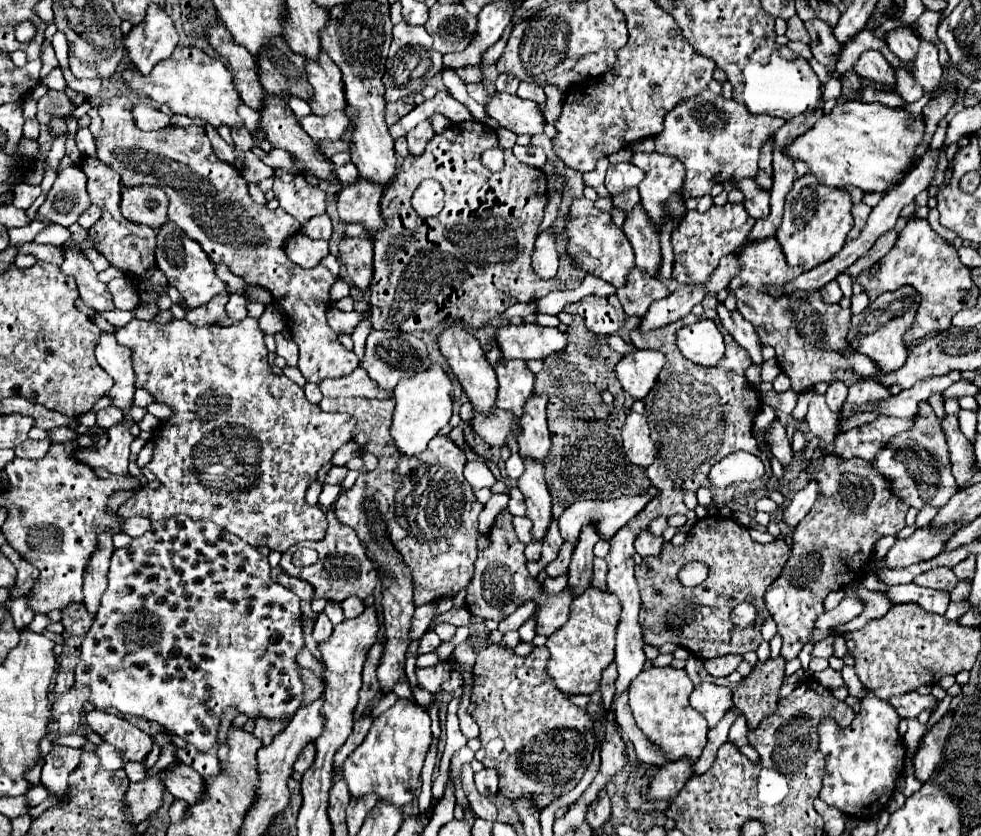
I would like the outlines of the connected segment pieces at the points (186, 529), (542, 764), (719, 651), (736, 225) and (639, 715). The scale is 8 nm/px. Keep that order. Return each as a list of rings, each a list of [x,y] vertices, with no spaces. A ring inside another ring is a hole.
[[[175,515],[169,519],[153,521],[151,529],[143,535],[133,539],[129,547],[115,549],[109,569],[109,587],[105,595],[101,597],[101,611],[97,613],[97,619],[93,621],[91,629],[87,631],[87,637],[83,641],[81,661],[75,669],[75,689],[87,687],[91,693],[91,703],[97,709],[117,709],[119,713],[131,713],[145,719],[151,719],[165,727],[167,731],[183,737],[187,743],[195,745],[199,751],[211,751],[217,747],[217,733],[221,729],[221,719],[227,709],[235,709],[241,715],[247,715],[249,719],[287,719],[291,717],[297,707],[303,703],[303,681],[301,681],[301,667],[297,663],[297,653],[303,651],[303,629],[301,629],[301,609],[297,595],[277,583],[271,581],[271,565],[265,555],[261,555],[255,547],[251,547],[247,541],[239,539],[237,535],[225,531],[223,527],[217,527],[215,523],[209,523],[205,519],[193,521],[187,515]]]
[[[473,633],[469,635],[469,643],[477,655],[473,669],[475,687],[471,697],[477,707],[471,715],[481,729],[481,749],[475,753],[475,759],[499,773],[499,793],[515,801],[519,797],[529,797],[535,793],[561,797],[575,789],[593,757],[593,721],[583,709],[575,707],[553,685],[553,679],[545,671],[549,659],[547,647],[535,647],[529,655],[521,657],[511,647],[489,643],[489,633]]]
[[[703,517],[699,519],[689,535],[687,541],[681,547],[673,547],[671,543],[663,545],[663,553],[653,559],[643,559],[641,565],[635,567],[635,579],[639,583],[639,591],[641,591],[641,625],[645,631],[645,643],[661,647],[667,641],[673,641],[685,649],[689,649],[695,657],[699,659],[713,659],[713,657],[721,657],[721,655],[745,655],[747,651],[757,651],[761,639],[761,625],[770,616],[770,613],[765,607],[763,595],[765,589],[777,579],[777,575],[781,575],[785,563],[789,557],[789,545],[781,539],[775,539],[767,545],[757,543],[751,539],[749,529],[739,525],[733,517]],[[691,561],[703,561],[709,567],[709,575],[707,579],[697,585],[697,587],[685,587],[679,581],[679,571],[691,563]],[[741,601],[751,601],[757,607],[759,617],[757,623],[745,631],[739,631],[733,623],[731,623],[731,609],[741,603]]]
[[[725,203],[723,207],[713,205],[709,211],[687,211],[685,221],[679,223],[679,227],[671,233],[671,243],[675,251],[675,267],[673,267],[673,279],[677,279],[681,285],[705,285],[711,277],[711,273],[717,269],[721,257],[731,255],[745,243],[745,235],[755,225],[755,219],[751,219],[741,203]]]
[[[671,665],[667,667],[649,667],[637,675],[637,679],[629,685],[629,705],[633,711],[633,717],[641,731],[647,735],[649,741],[653,741],[669,761],[677,761],[681,757],[689,757],[697,761],[701,757],[701,751],[707,745],[707,723],[705,717],[701,717],[697,711],[689,705],[689,695],[693,691],[693,683],[685,669],[675,669]]]

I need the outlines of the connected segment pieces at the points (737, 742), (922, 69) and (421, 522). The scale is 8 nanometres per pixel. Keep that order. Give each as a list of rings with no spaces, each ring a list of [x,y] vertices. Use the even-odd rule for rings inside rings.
[[[741,715],[735,723],[733,723],[733,727],[731,727],[731,731],[729,731],[729,741],[735,745],[735,747],[745,747],[749,741],[747,741],[747,733],[749,733],[749,729],[747,729],[747,723],[745,723],[745,717]]]
[[[921,41],[921,55],[917,55],[913,65],[913,77],[923,87],[923,93],[937,93],[943,77],[943,69],[937,61],[937,47],[933,43]]]
[[[323,397],[323,401],[321,401],[321,409],[323,409],[323,411],[343,411],[343,413],[353,415],[353,417],[357,419],[357,431],[355,431],[355,435],[353,435],[353,441],[357,441],[362,449],[369,451],[369,453],[373,453],[373,455],[377,455],[377,459],[379,459],[379,467],[377,467],[375,471],[369,471],[369,473],[365,473],[365,475],[359,475],[357,481],[355,481],[355,485],[353,485],[349,491],[343,491],[343,493],[339,495],[339,499],[337,499],[337,503],[335,503],[335,515],[337,515],[337,519],[339,519],[341,523],[353,527],[353,529],[357,531],[359,539],[361,539],[363,543],[367,543],[367,541],[371,541],[373,533],[369,531],[369,529],[371,529],[371,525],[369,525],[371,521],[369,521],[369,517],[367,517],[367,509],[365,509],[365,505],[371,503],[371,505],[377,509],[377,515],[379,515],[381,523],[385,523],[385,527],[387,527],[387,537],[389,537],[389,541],[393,543],[393,547],[395,547],[397,553],[401,555],[403,563],[411,569],[413,587],[415,587],[415,605],[419,607],[421,603],[431,603],[431,601],[437,601],[437,599],[441,599],[441,597],[453,597],[453,595],[457,595],[463,587],[467,587],[467,583],[471,581],[473,571],[475,571],[475,561],[477,561],[477,553],[479,553],[479,549],[477,549],[477,517],[479,517],[479,513],[481,513],[481,509],[483,509],[483,505],[475,499],[473,489],[469,487],[469,483],[467,483],[465,477],[463,477],[463,465],[465,465],[465,461],[467,461],[463,449],[459,449],[457,443],[453,443],[447,435],[437,435],[437,437],[433,437],[433,439],[429,441],[427,449],[425,449],[421,455],[413,455],[413,457],[403,455],[403,453],[395,447],[393,437],[391,437],[391,431],[389,431],[389,427],[391,427],[391,417],[393,417],[393,411],[395,411],[395,399],[363,399],[363,397],[331,399],[331,397]]]

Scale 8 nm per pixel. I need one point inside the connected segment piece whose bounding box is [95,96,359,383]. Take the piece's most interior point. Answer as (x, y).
(209, 199)

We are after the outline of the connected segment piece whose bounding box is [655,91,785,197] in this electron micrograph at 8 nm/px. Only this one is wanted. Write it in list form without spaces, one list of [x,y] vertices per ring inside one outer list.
[[[703,91],[689,103],[673,107],[665,117],[665,131],[655,137],[655,151],[681,159],[687,169],[685,197],[701,197],[711,193],[715,183],[737,183],[741,179],[755,179],[759,171],[761,147],[775,135],[785,119],[771,115],[751,115],[741,103]]]

